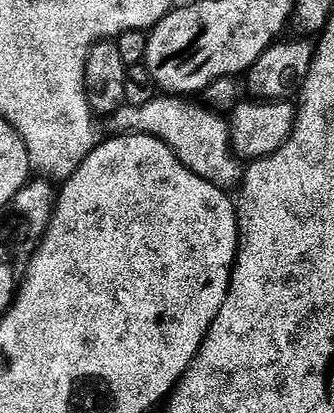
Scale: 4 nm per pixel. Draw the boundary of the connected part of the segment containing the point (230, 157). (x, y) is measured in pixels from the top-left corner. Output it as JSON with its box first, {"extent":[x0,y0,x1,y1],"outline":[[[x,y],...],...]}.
{"extent":[161,102,243,190],"outline":[[[189,102],[185,112],[177,112],[177,116],[161,116],[165,138],[169,136],[169,149],[181,159],[181,163],[199,174],[199,178],[211,182],[216,188],[226,190],[232,189],[232,184],[240,185],[243,180],[242,165],[229,141],[229,126],[230,121],[224,115],[205,106],[200,108],[196,102]]]}

